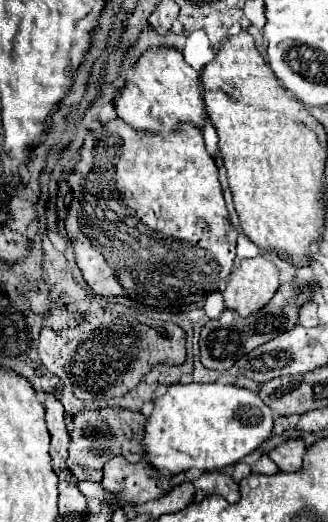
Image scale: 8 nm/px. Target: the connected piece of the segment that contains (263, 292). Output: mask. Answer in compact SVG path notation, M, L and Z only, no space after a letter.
M258 254L256 258L240 260L222 292L228 310L238 312L242 318L264 308L278 290L278 268L270 256Z

